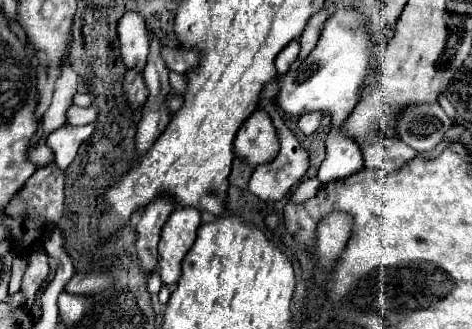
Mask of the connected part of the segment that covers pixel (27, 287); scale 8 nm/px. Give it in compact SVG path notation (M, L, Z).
M31 252L29 256L29 266L23 274L21 280L21 292L25 296L23 300L23 308L29 310L35 302L35 294L39 290L39 286L43 284L43 280L49 274L49 266L47 266L47 254L45 252Z

